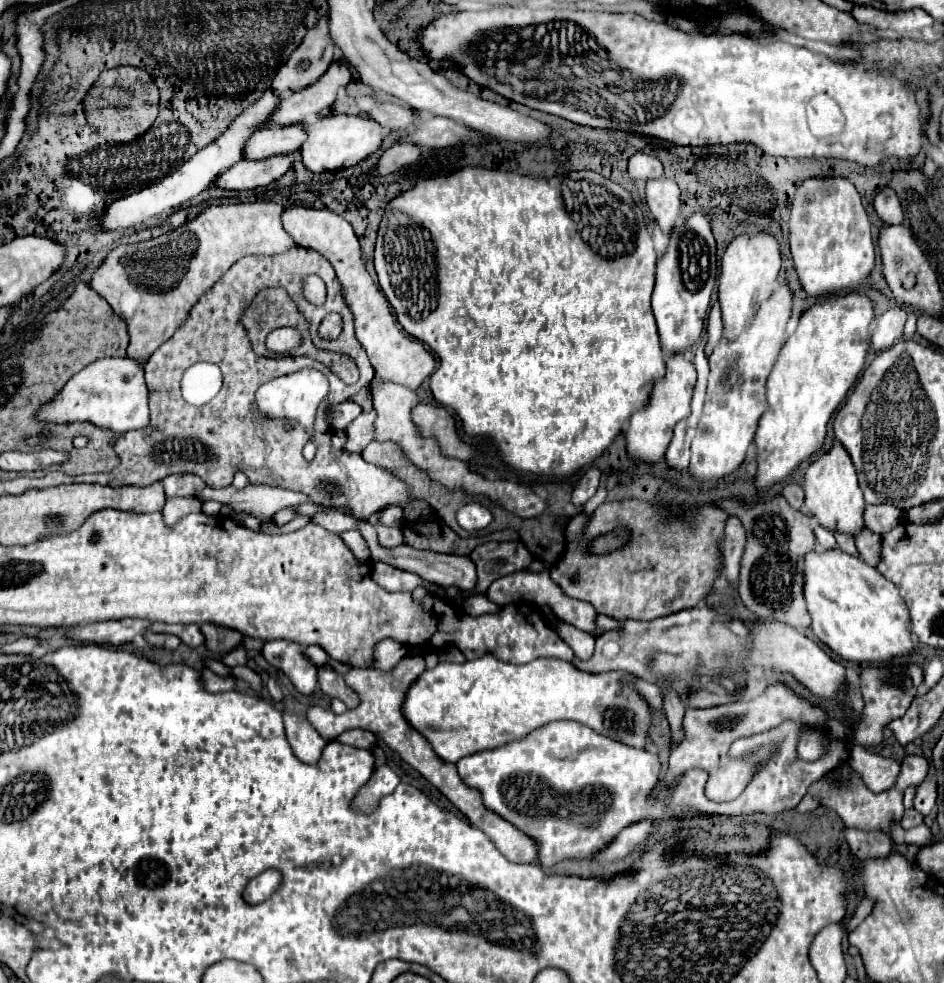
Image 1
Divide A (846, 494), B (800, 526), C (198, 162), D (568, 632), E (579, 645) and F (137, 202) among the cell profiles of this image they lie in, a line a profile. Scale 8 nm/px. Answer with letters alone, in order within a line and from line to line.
A
B
C F
D E

